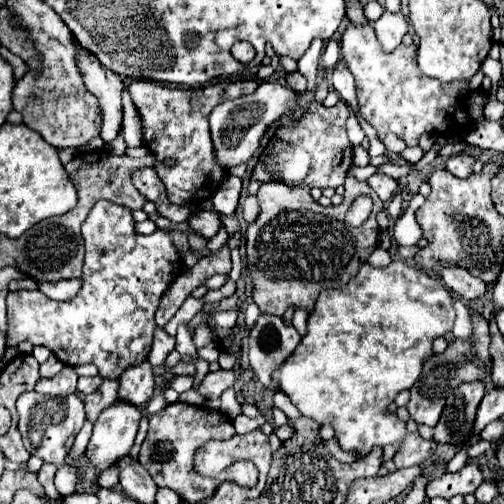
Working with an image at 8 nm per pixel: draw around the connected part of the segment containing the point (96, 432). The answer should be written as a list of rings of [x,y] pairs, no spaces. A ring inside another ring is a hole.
[[[117,400],[115,404],[107,406],[97,422],[93,424],[93,436],[87,444],[87,452],[85,452],[85,460],[83,460],[83,466],[85,466],[85,472],[81,474],[81,484],[87,488],[87,490],[93,490],[97,488],[97,476],[101,470],[109,468],[117,458],[129,454],[129,448],[133,446],[133,440],[135,440],[135,434],[137,434],[137,428],[139,428],[139,420],[141,420],[141,410],[135,408],[131,402],[127,400]]]

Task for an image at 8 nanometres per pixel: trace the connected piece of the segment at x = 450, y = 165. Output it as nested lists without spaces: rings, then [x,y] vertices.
[[[459,154],[447,160],[447,170],[459,178],[467,178],[471,174],[471,166],[473,166],[475,158],[469,154]]]

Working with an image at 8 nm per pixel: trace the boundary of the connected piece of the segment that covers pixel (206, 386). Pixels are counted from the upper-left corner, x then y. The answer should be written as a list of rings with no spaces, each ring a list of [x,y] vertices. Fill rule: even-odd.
[[[217,370],[217,372],[209,372],[195,390],[197,390],[203,398],[219,398],[223,390],[235,386],[235,380],[237,380],[237,376],[235,376],[233,370],[229,370],[229,372]]]

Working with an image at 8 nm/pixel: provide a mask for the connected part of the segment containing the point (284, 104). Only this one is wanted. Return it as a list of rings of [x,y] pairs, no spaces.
[[[276,80],[261,82],[257,90],[249,96],[221,102],[209,114],[211,140],[213,140],[213,148],[215,148],[215,164],[223,166],[223,170],[229,170],[237,164],[247,162],[253,156],[253,152],[257,150],[265,128],[273,122],[279,122],[287,114],[291,114],[291,110],[295,110],[295,108],[297,108],[295,92],[291,88],[283,88]]]

